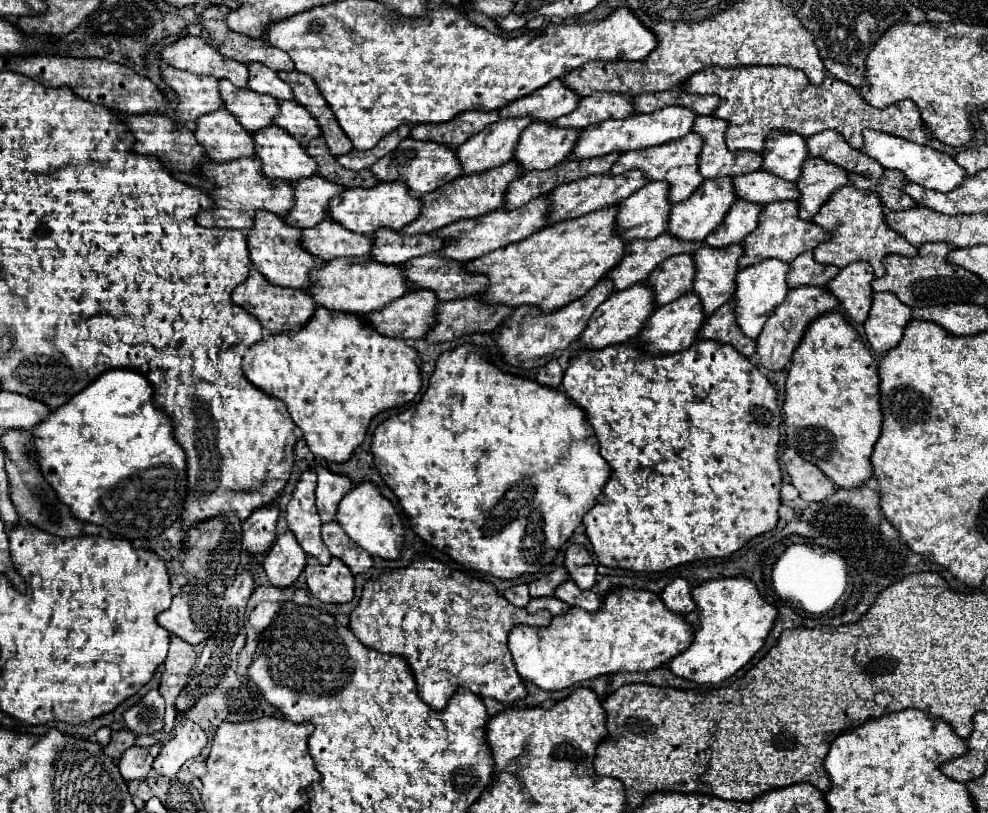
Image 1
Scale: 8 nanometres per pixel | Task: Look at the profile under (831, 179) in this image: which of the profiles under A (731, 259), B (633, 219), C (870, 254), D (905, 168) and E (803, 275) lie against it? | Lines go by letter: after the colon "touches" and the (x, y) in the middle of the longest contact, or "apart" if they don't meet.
A: apart
B: apart
C: touches (827, 199)
D: apart
E: apart

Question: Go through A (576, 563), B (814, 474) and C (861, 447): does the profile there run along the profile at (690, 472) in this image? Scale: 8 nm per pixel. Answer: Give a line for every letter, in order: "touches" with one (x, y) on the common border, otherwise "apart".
A: touches (592, 554)
B: touches (780, 463)
C: touches (783, 417)

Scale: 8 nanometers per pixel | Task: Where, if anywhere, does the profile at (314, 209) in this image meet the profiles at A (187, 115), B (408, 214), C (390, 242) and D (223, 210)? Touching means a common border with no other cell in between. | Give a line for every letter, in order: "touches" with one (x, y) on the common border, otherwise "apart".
A: apart
B: touches (332, 198)
C: apart
D: touches (292, 199)

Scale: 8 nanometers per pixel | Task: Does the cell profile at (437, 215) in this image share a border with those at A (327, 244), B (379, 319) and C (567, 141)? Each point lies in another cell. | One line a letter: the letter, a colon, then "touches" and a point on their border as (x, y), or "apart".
A: apart
B: apart
C: touches (517, 165)

